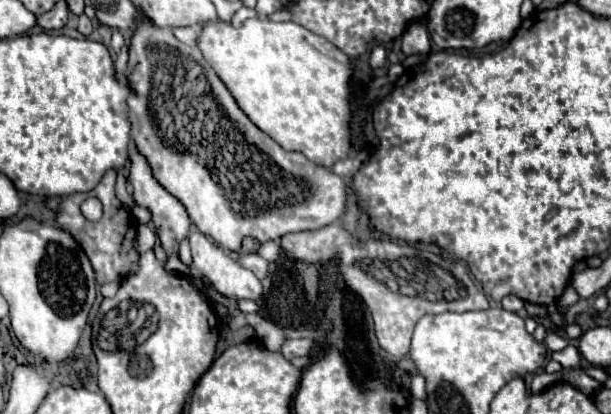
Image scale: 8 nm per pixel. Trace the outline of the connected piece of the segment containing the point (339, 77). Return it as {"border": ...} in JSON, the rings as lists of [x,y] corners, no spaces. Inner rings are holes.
{"border":[[[266,17],[246,19],[240,27],[232,27],[226,21],[208,21],[200,25],[198,49],[204,59],[224,81],[238,107],[248,119],[264,133],[268,133],[282,149],[298,151],[310,161],[332,167],[334,161],[348,157],[350,153],[350,109],[352,109],[352,63],[346,53],[334,47],[324,37],[304,29],[294,21],[270,21]]]}

